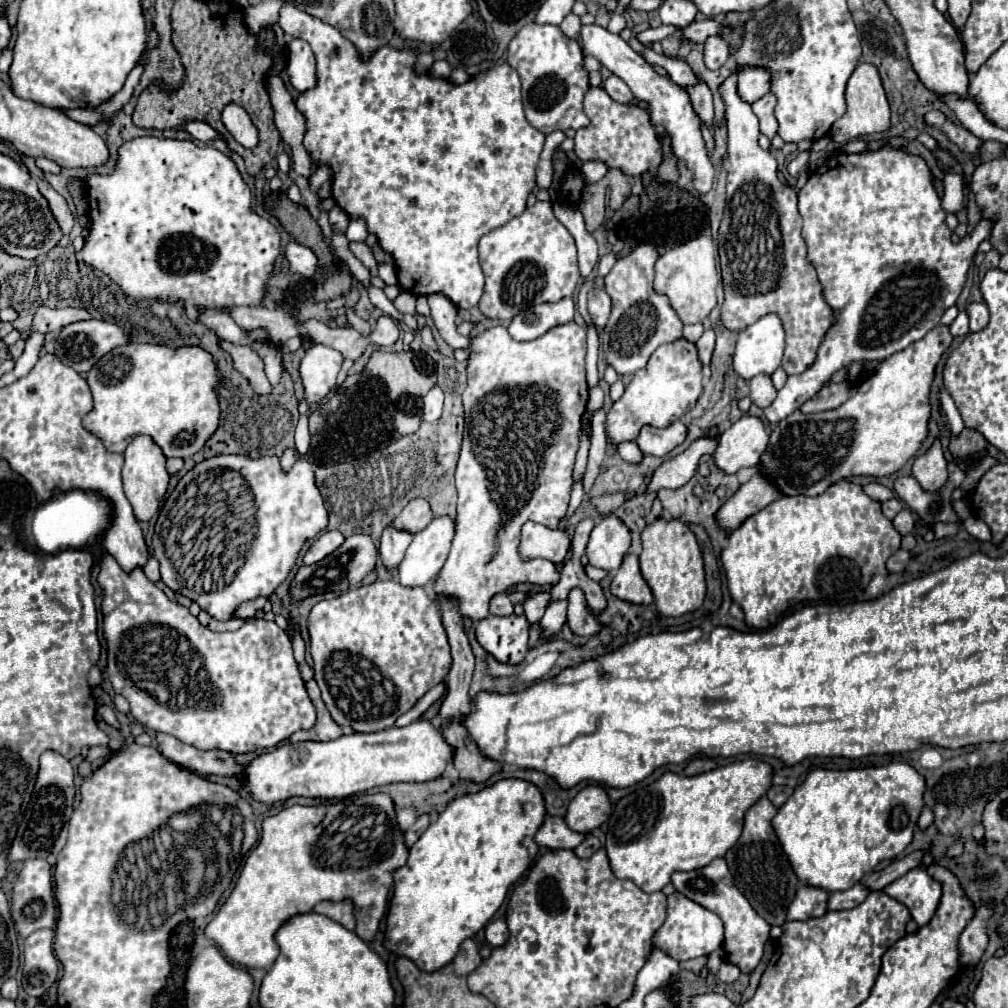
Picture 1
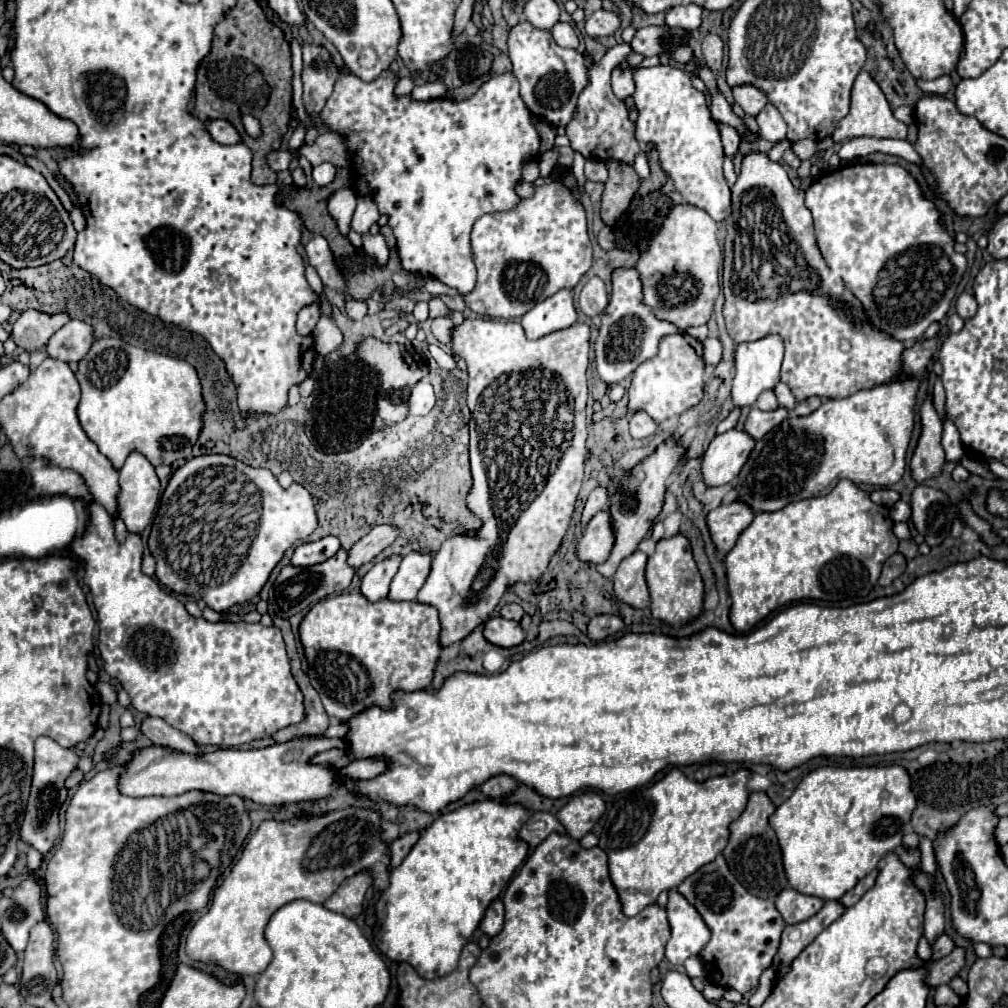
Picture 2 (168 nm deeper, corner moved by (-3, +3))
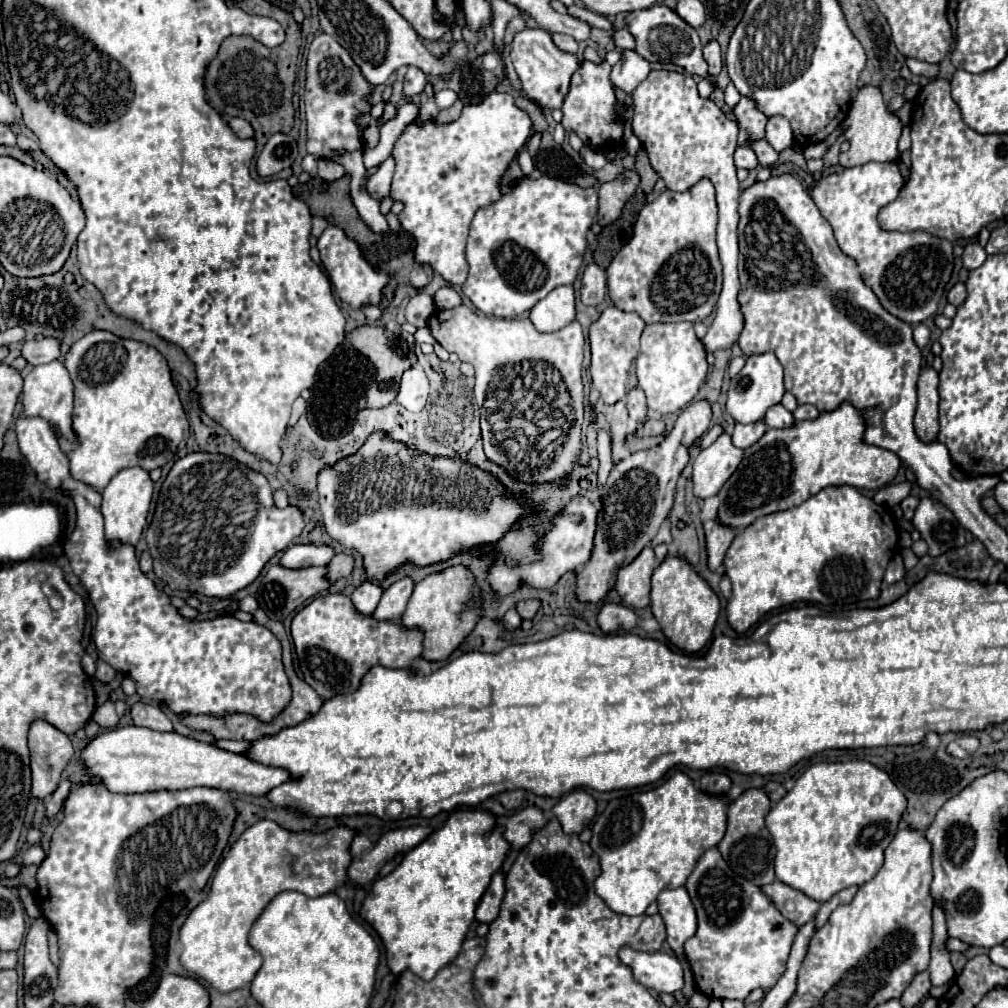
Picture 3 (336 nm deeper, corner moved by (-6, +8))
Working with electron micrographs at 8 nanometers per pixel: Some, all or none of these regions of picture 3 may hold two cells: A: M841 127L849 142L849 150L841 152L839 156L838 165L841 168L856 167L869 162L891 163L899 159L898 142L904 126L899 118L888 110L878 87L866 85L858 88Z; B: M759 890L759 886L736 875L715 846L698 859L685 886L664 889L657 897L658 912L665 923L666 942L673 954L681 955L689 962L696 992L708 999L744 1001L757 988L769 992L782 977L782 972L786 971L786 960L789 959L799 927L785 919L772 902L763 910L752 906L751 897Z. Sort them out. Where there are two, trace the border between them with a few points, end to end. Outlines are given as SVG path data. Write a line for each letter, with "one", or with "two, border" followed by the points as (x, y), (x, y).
A: one
B: two, border (685, 886), (696, 914), (696, 930), (683, 944), (684, 957)

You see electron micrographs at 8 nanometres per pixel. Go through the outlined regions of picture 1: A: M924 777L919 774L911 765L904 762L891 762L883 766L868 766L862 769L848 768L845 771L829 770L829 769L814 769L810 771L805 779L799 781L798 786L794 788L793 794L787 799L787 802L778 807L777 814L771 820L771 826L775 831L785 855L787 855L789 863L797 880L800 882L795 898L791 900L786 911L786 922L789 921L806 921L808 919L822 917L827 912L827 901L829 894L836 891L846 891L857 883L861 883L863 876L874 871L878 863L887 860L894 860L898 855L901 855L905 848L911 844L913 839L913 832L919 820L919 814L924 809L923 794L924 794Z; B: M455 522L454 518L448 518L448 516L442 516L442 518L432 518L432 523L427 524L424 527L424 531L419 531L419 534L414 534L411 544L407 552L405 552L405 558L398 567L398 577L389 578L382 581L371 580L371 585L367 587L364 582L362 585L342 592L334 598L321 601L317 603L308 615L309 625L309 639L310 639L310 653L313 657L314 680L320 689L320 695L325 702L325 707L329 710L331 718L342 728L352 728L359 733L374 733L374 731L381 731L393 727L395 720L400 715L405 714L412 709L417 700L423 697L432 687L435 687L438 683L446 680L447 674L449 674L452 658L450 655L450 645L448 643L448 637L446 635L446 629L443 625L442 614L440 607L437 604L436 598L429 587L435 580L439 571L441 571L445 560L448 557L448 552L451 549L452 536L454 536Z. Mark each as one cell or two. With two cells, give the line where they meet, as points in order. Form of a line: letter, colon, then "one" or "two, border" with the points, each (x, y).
A: two, border (801, 885), (816, 886), (822, 888), (828, 894)
B: two, border (397, 578), (405, 586), (425, 585), (428, 587)

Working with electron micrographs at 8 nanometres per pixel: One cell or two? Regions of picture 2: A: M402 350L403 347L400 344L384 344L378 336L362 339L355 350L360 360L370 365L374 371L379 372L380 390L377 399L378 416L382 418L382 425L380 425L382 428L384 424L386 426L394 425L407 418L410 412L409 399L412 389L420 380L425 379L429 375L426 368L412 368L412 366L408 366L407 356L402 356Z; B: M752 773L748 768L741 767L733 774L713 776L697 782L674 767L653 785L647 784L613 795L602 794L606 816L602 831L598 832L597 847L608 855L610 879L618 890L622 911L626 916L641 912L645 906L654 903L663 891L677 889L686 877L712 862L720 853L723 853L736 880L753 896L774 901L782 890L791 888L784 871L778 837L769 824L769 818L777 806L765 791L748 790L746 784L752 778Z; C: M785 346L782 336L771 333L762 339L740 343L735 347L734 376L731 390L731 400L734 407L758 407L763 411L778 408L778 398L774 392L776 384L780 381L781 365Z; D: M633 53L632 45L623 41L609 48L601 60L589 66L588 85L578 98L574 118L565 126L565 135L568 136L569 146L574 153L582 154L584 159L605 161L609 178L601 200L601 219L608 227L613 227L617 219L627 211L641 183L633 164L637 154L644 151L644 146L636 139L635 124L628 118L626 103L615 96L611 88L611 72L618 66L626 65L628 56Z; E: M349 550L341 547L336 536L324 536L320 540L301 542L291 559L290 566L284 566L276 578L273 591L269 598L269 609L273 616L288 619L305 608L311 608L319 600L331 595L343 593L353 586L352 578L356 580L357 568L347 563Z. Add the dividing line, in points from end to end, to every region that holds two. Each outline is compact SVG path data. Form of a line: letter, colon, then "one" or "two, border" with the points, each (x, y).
A: one
B: two, border (751, 792), (747, 797), (744, 809), (729, 826), (729, 838), (722, 849), (723, 852)
C: two, border (772, 389), (764, 390), (755, 399), (755, 406)
D: two, border (605, 161), (607, 159), (617, 159), (632, 166)
E: two, border (341, 547), (324, 561), (306, 567), (291, 565)

